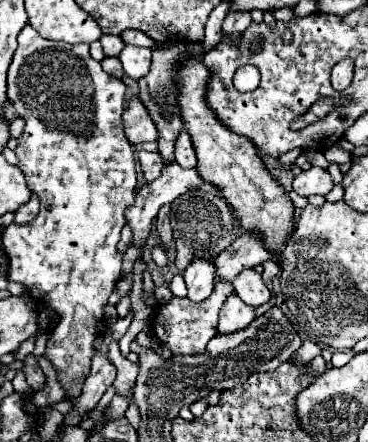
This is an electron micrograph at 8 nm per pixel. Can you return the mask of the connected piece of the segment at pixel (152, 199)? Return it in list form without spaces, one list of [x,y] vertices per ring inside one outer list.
[[[176,161],[168,163],[156,181],[140,187],[134,205],[126,211],[126,221],[130,223],[134,233],[132,243],[144,247],[152,219],[156,217],[158,209],[166,203],[172,203],[178,195],[202,187],[204,183],[206,181],[196,169],[184,169]]]

